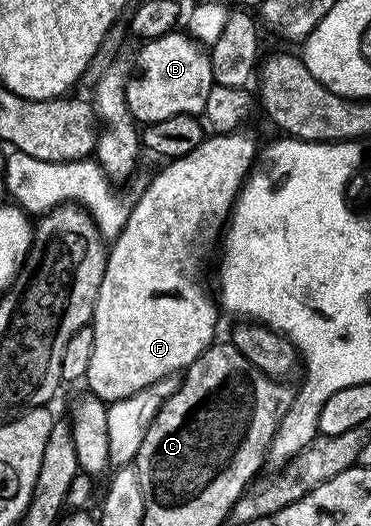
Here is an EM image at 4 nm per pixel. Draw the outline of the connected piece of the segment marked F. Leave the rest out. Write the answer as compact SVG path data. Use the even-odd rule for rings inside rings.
M235 131L232 133L214 133L213 135L203 136L200 147L195 147L193 151L188 151L188 155L167 160L166 165L150 182L146 185L146 190L138 197L138 202L130 205L130 214L120 231L120 235L109 246L106 254L106 270L104 279L100 283L100 291L96 295L96 307L92 324L94 326L94 342L92 343L92 360L88 363L88 371L84 378L84 385L89 392L93 393L102 401L107 403L128 399L136 395L136 391L144 391L144 387L154 385L157 381L165 381L173 378L173 373L181 374L190 368L194 362L203 353L204 350L215 344L216 337L214 332L218 329L219 306L215 298L206 294L206 289L200 282L194 278L194 272L198 269L198 248L206 245L214 237L214 232L223 228L224 222L230 216L230 210L234 208L234 203L238 199L238 192L242 190L242 182L250 176L250 170L253 169L255 160L260 152L260 145L254 142L254 137L247 131Z

